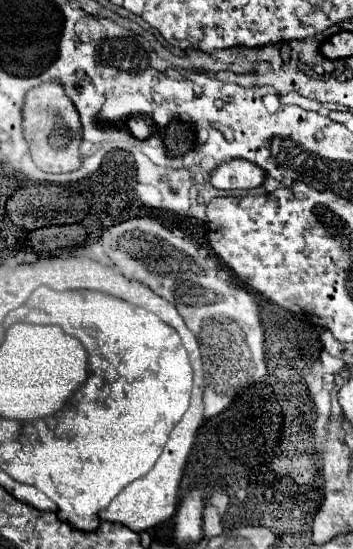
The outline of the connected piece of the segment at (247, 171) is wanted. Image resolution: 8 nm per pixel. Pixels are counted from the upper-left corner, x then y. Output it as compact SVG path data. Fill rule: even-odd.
M228 160L214 168L210 182L220 190L250 190L258 188L264 182L264 170L248 160Z

